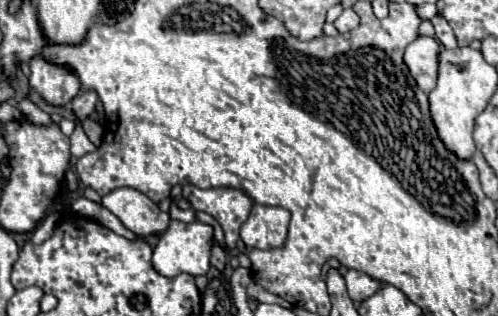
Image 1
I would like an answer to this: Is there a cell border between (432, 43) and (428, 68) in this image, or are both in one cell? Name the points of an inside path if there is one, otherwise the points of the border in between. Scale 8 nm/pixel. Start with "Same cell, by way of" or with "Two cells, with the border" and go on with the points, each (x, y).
Same cell, by way of (431, 56)

